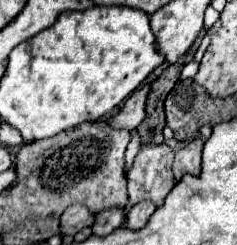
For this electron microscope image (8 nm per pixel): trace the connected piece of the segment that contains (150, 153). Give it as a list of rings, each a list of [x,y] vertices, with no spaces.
[[[167,143],[143,145],[127,173],[129,179],[129,201],[131,205],[141,199],[151,199],[161,205],[167,193],[175,185],[171,163],[175,149]]]

